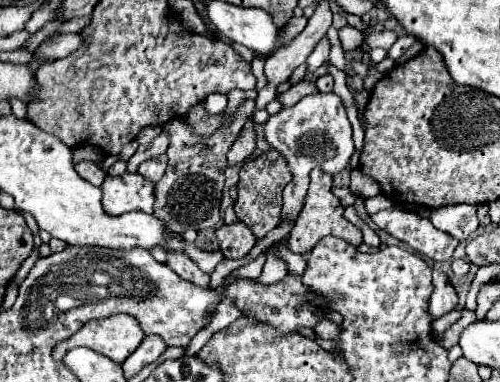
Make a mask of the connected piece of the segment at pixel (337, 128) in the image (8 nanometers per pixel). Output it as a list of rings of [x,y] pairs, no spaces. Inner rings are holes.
[[[311,94],[299,100],[291,108],[281,108],[281,112],[269,116],[269,120],[263,124],[263,134],[267,144],[277,150],[289,166],[289,172],[293,174],[291,182],[283,190],[283,218],[291,216],[297,218],[303,198],[307,194],[309,186],[309,172],[313,168],[321,168],[323,172],[335,176],[341,170],[345,170],[355,146],[351,136],[351,122],[347,120],[345,106],[337,94]]]

